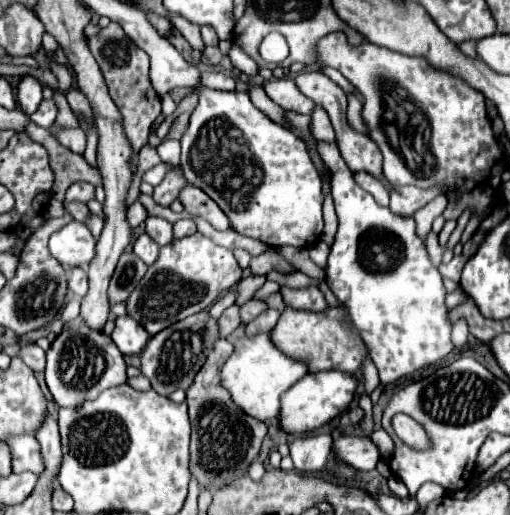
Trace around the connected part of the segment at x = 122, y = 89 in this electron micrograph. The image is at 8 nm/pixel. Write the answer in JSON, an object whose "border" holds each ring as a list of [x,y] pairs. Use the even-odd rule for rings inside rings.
{"border":[[[111,22],[107,28],[103,28],[97,36],[89,38],[89,50],[91,50],[93,58],[97,60],[101,72],[105,76],[105,82],[109,86],[109,94],[123,116],[125,136],[133,148],[133,152],[139,154],[139,150],[147,144],[151,124],[161,114],[161,100],[149,82],[149,56],[141,48],[137,48],[125,36],[123,28],[115,22]]]}

